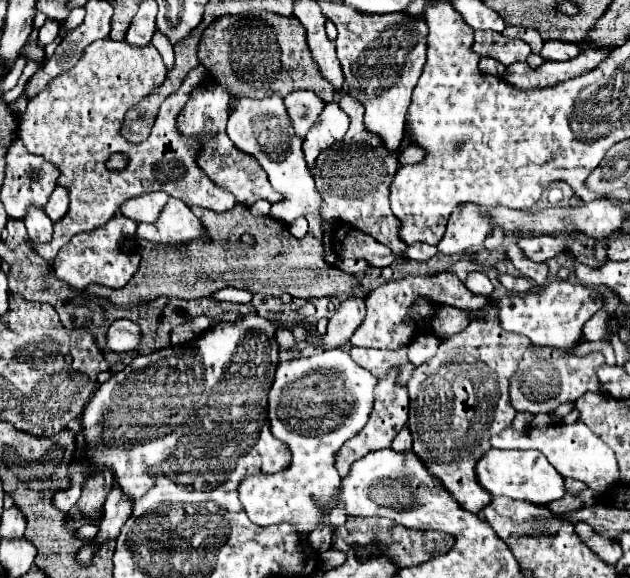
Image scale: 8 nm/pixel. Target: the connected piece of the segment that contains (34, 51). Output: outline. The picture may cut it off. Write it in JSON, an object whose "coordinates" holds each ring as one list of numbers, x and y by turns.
{"coordinates":[[38,30,30,34,28,42,22,46,20,56,24,56,28,62,38,62,40,66,44,66,44,48,38,46]]}

